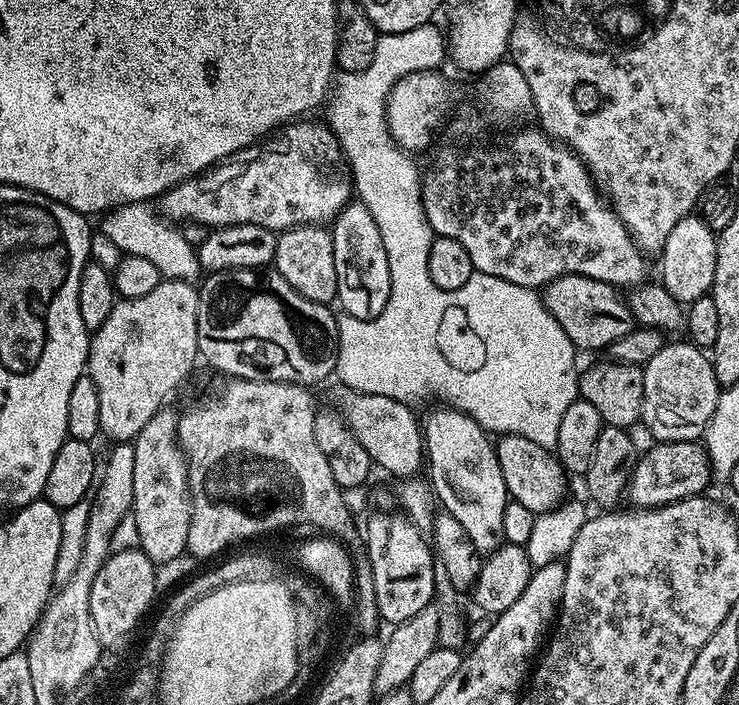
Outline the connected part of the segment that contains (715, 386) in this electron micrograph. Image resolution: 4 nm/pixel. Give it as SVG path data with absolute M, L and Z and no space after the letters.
M691 342L683 343L665 343L664 347L658 350L658 354L654 354L654 358L650 358L650 362L643 365L644 401L640 411L642 424L643 427L648 427L660 442L699 441L718 406L722 391L705 349L698 348Z

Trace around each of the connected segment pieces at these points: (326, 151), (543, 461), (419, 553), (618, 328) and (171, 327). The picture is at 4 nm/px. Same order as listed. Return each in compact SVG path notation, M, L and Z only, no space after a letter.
M300 118L283 125L275 134L213 164L207 172L169 188L159 197L159 211L169 221L204 224L209 230L231 224L253 224L273 230L293 228L299 224L331 225L337 214L353 199L352 169L331 128L327 123L320 121L319 124L312 119L316 118Z
M507 434L501 435L494 447L498 466L502 466L502 478L506 478L508 494L513 501L522 503L535 514L560 507L566 496L564 491L568 488L569 477L557 460L555 451L538 446L538 442L530 442L530 438Z
M380 510L368 520L368 529L363 529L362 540L366 545L366 551L370 558L370 566L374 574L374 594L376 605L380 611L380 620L388 623L388 626L395 626L414 618L424 607L431 605L434 600L434 549L426 539L425 533L417 528L407 515L395 516L392 510Z
M582 274L559 276L544 285L542 299L546 310L554 314L558 326L566 330L566 338L570 338L570 342L580 350L606 350L611 344L618 342L622 334L630 334L634 326L627 299L613 285L598 278L586 278Z
M161 279L150 294L129 300L117 299L110 316L102 326L91 333L88 341L88 366L86 375L98 386L98 418L100 432L108 435L112 442L132 442L154 418L154 414L165 407L168 395L187 378L198 361L198 322L196 307L200 297L197 285L187 280Z

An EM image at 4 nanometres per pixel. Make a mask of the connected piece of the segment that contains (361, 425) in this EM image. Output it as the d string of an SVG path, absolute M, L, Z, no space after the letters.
M341 387L339 391L338 411L348 423L348 429L362 442L362 446L366 446L366 454L370 454L377 469L385 468L395 478L408 478L425 467L422 424L418 416L416 420L409 405L378 394L356 392L353 388Z

